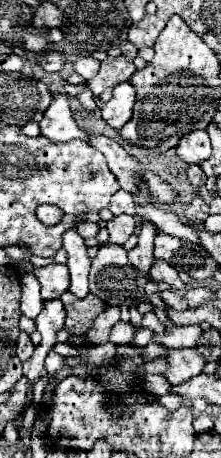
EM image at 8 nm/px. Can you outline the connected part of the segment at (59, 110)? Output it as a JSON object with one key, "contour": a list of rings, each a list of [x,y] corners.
{"contour":[[[51,92],[54,99],[40,121],[40,133],[50,141],[87,141],[87,134],[72,119],[68,97]]]}

